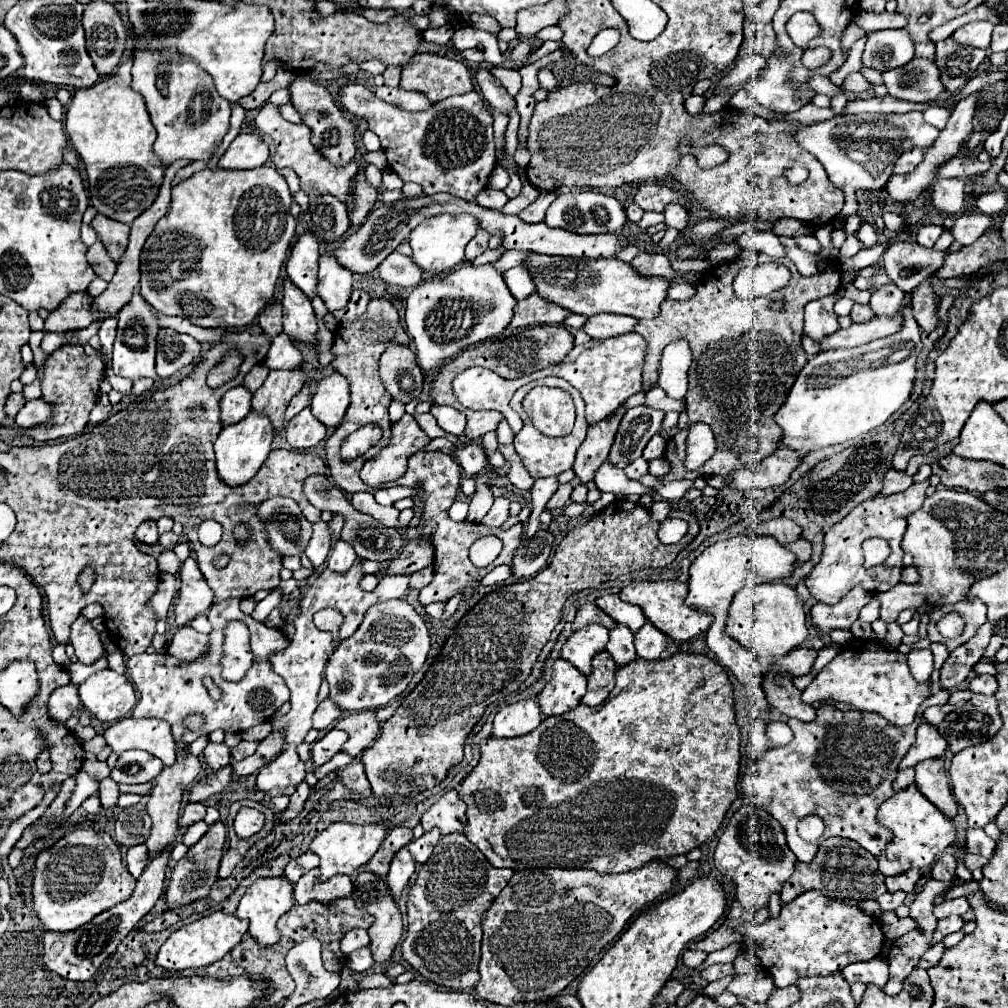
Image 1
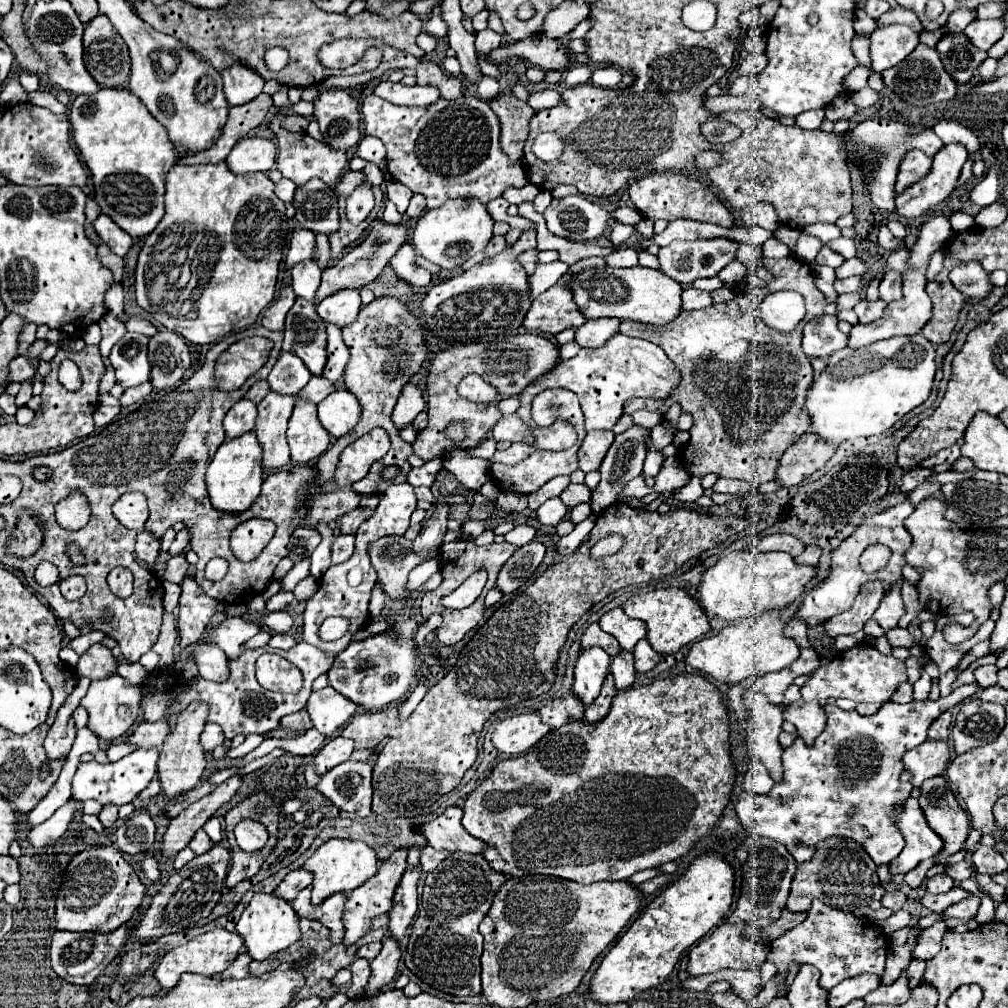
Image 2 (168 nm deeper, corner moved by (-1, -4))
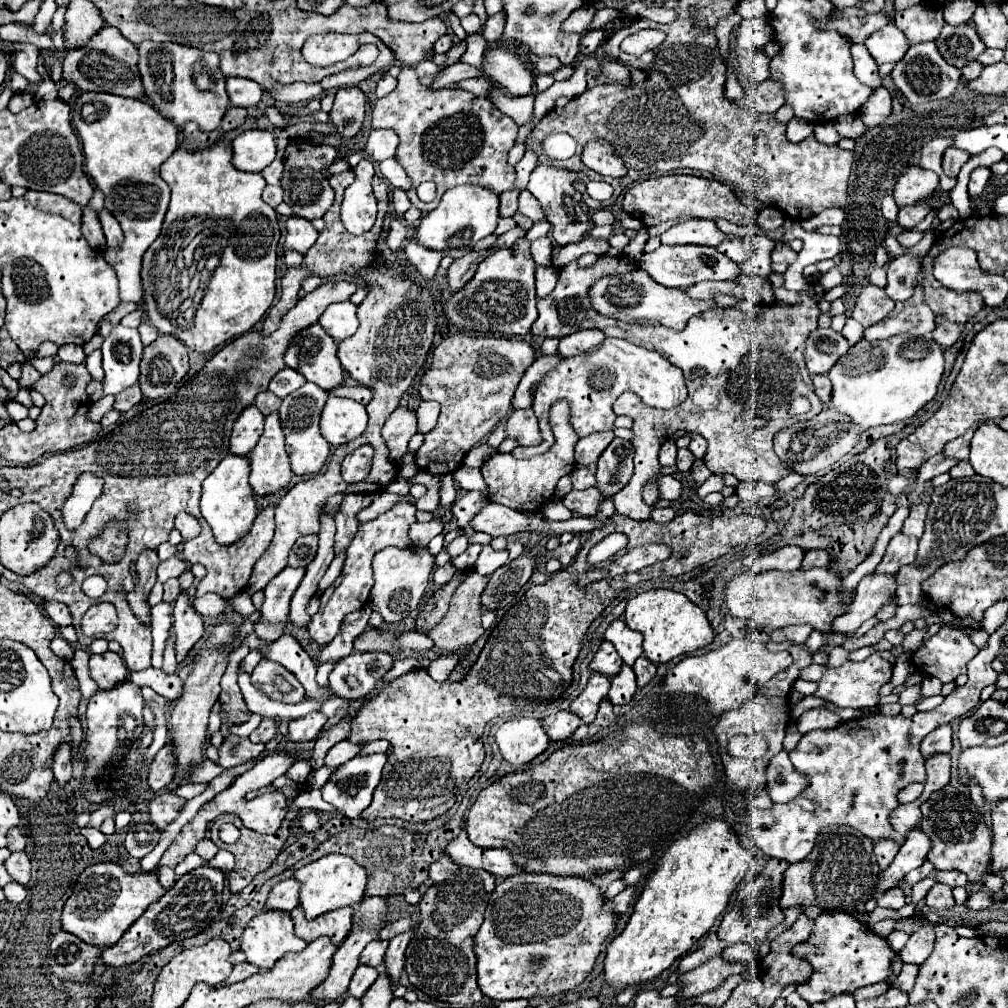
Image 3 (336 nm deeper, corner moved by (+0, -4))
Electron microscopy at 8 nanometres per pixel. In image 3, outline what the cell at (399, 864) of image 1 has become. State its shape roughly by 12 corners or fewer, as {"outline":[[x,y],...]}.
{"outline":[[413,932],[389,940],[383,972],[393,988],[403,974],[405,948]]}

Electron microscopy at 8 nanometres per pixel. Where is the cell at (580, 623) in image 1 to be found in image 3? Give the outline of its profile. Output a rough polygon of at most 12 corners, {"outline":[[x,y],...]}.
{"outline":[[607,640],[591,662],[591,670],[617,676],[621,656]]}

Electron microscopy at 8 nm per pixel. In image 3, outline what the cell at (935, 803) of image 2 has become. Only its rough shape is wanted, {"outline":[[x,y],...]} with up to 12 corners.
{"outline":[[945,786],[921,806],[927,860],[971,884],[993,860],[993,832],[969,794]]}

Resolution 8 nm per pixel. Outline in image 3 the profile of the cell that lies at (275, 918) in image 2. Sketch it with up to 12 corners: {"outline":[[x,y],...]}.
{"outline":[[259,912],[245,928],[241,952],[271,970],[301,952],[287,912]]}

